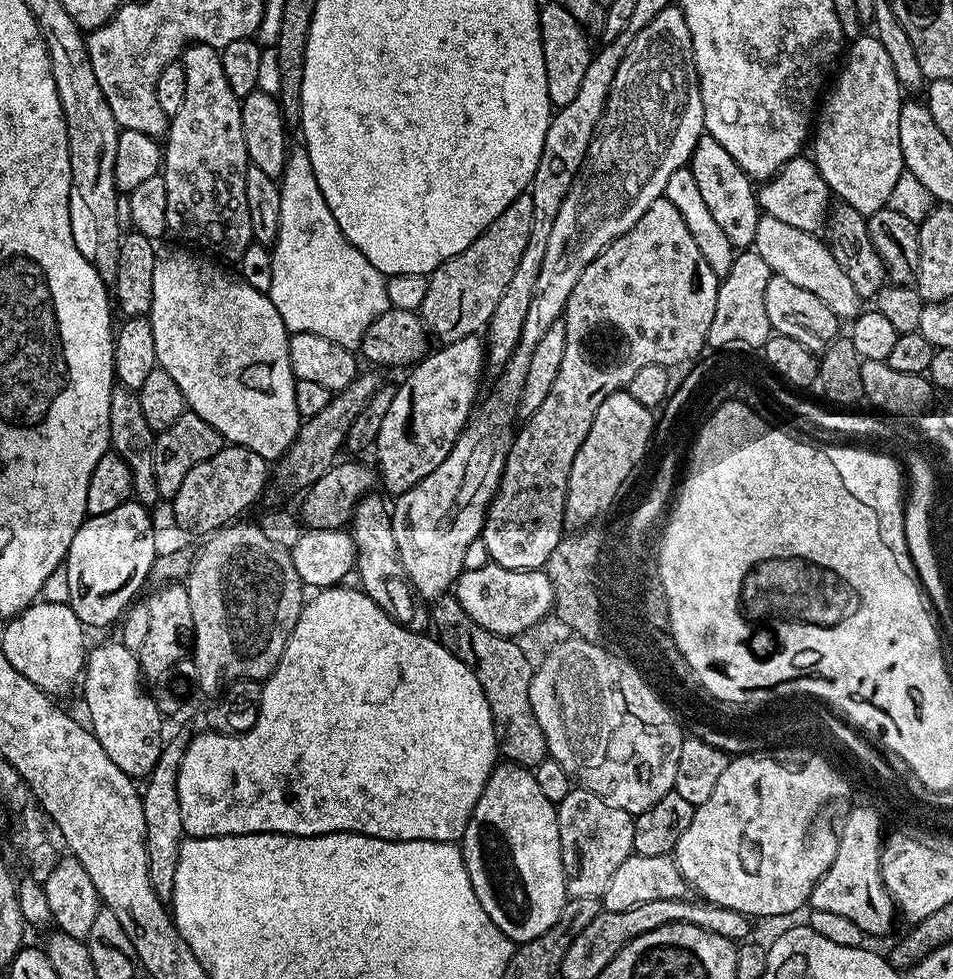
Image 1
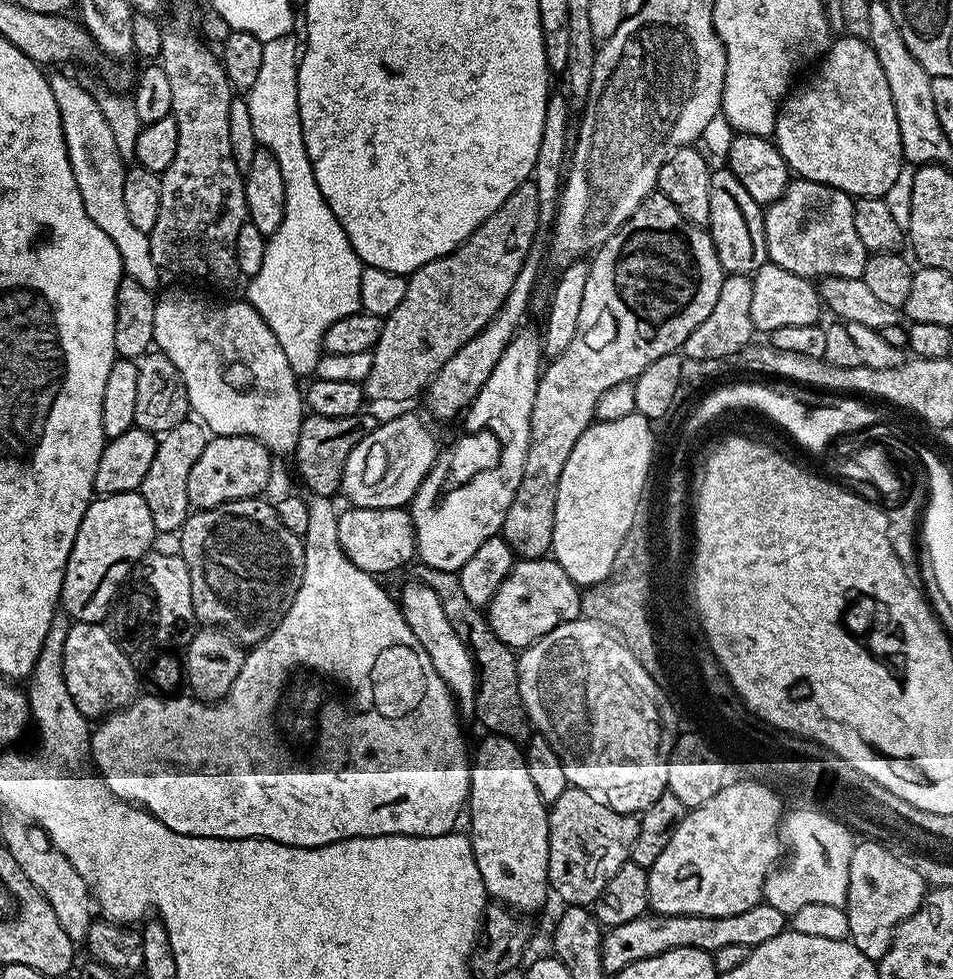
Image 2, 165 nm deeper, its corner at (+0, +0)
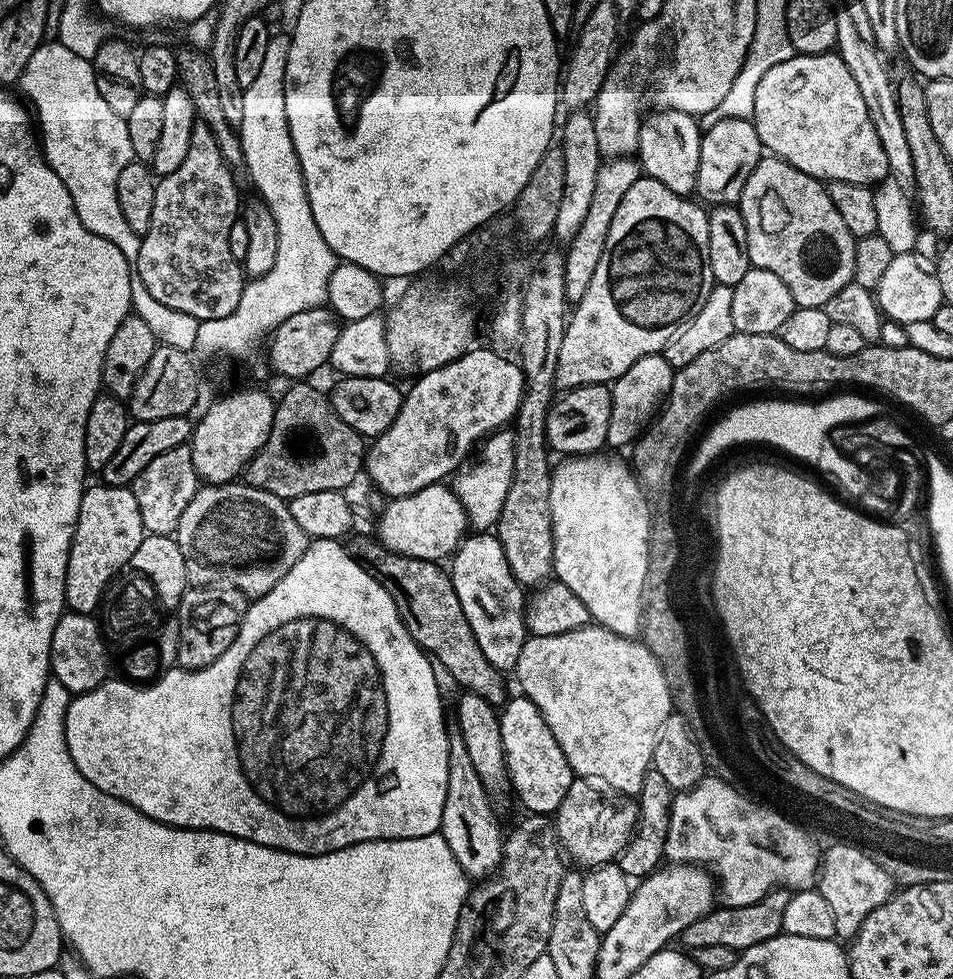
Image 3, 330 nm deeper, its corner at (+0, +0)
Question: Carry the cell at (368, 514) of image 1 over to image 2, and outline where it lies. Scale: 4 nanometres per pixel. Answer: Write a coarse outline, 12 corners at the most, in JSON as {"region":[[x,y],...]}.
{"region":[[413,578],[398,595],[457,713],[476,715],[478,669],[438,602]]}

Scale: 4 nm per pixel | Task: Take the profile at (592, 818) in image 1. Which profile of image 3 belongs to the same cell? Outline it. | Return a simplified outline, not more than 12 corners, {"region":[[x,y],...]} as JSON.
{"region":[[573,779],[554,813],[561,849],[584,866],[613,863],[640,805]]}

